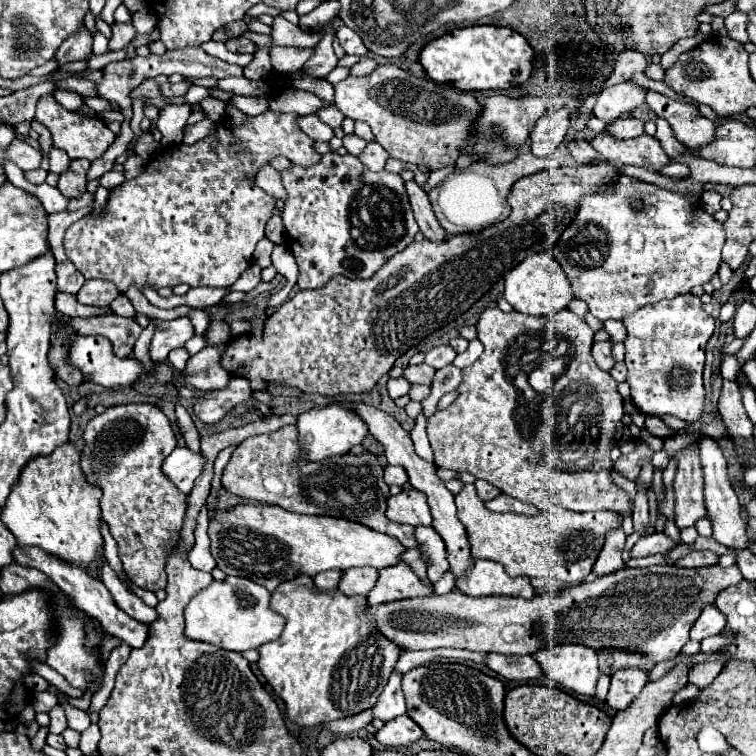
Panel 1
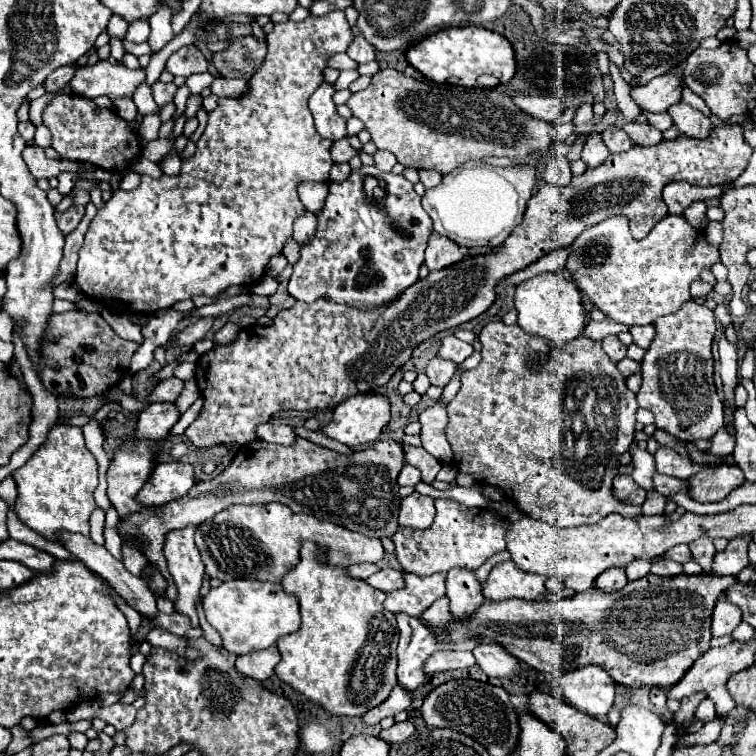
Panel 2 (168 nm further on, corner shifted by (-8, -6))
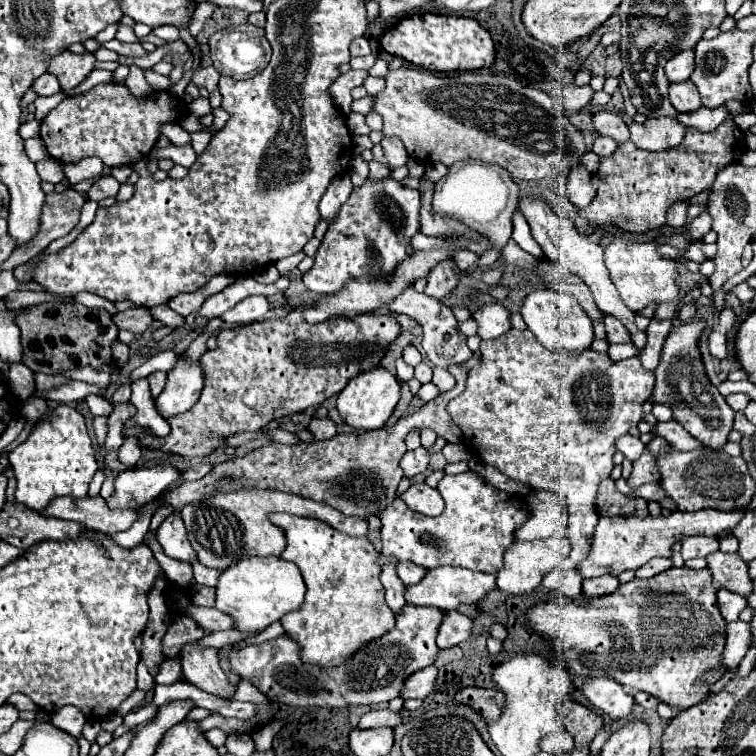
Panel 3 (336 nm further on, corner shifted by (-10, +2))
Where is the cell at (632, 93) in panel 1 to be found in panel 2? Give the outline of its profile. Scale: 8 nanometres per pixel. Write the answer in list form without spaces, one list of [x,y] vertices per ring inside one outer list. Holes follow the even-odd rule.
[[[660,75],[642,87],[632,87],[630,97],[642,113],[664,113],[680,101],[682,85],[676,75]]]

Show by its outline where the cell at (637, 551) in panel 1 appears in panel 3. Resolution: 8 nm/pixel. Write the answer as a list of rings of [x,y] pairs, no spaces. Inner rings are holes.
[[[690,537],[682,541],[682,557],[684,559],[692,559],[692,557],[706,557],[710,553],[718,551],[718,539],[716,537]]]

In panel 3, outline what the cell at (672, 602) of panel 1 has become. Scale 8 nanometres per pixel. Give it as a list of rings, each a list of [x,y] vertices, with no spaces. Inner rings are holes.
[[[670,567],[650,579],[632,579],[630,583],[620,585],[612,595],[592,601],[584,597],[582,603],[566,599],[562,599],[560,605],[542,603],[528,611],[528,623],[532,629],[558,639],[562,661],[572,675],[612,677],[624,687],[646,691],[662,703],[678,709],[698,705],[710,695],[714,683],[696,685],[696,681],[706,671],[720,671],[722,651],[726,645],[726,621],[720,615],[712,573],[708,569],[694,571],[688,567]]]

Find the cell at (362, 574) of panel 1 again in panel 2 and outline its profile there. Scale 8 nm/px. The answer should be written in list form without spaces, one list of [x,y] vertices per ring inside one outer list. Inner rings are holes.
[[[384,567],[384,569],[380,569],[378,573],[374,573],[372,577],[366,579],[366,583],[368,583],[370,587],[374,587],[374,589],[384,591],[384,593],[390,593],[390,591],[394,591],[394,589],[400,589],[400,587],[404,585],[402,573],[390,569],[390,567]]]

